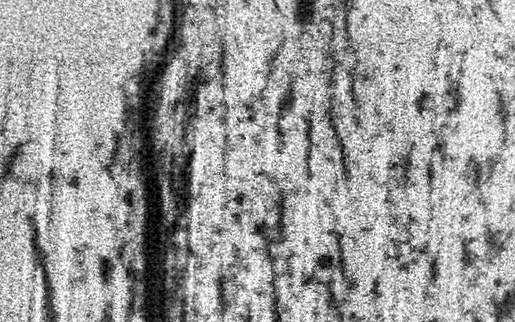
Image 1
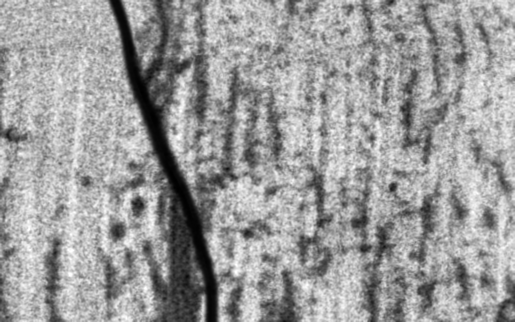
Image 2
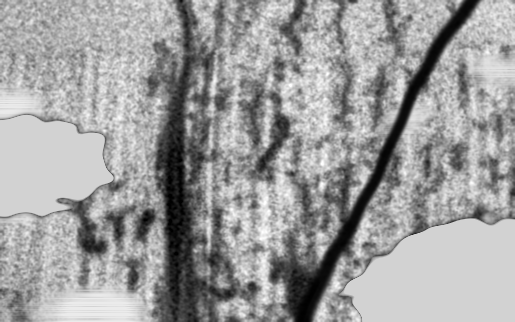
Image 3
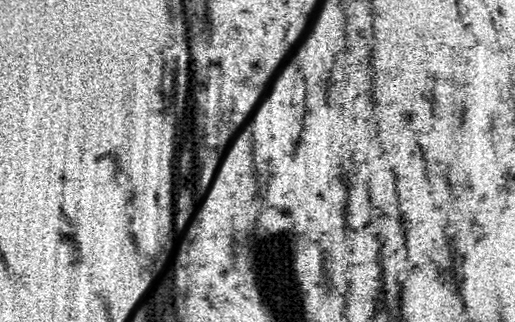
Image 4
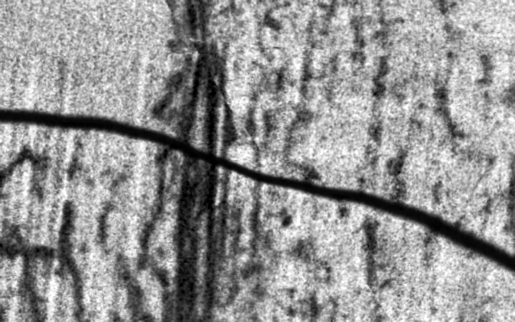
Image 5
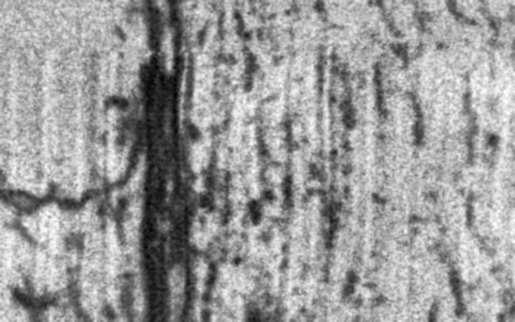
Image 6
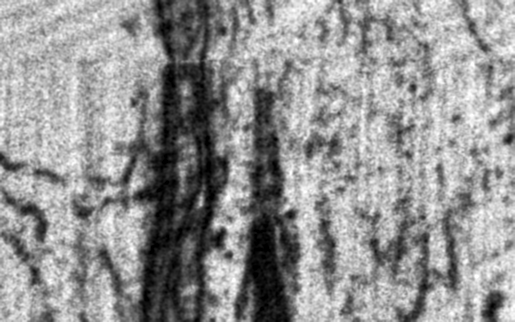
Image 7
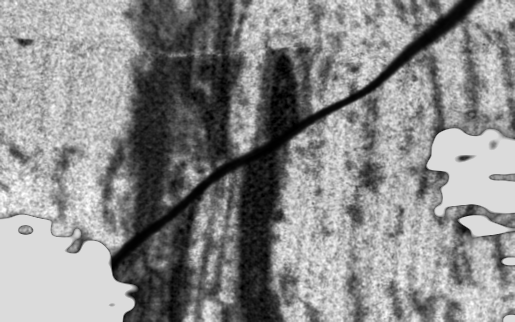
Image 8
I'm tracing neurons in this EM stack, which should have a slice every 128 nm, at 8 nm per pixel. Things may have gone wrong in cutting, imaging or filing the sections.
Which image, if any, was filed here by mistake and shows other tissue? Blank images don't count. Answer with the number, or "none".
none

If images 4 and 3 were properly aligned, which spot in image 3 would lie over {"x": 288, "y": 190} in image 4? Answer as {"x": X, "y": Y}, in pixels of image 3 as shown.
{"x": 314, "y": 202}

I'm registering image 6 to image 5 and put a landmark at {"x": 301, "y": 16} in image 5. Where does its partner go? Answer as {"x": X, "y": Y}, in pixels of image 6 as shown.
{"x": 263, "y": 21}

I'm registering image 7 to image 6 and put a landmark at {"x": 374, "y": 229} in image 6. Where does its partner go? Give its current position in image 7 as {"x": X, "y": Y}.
{"x": 392, "y": 240}

